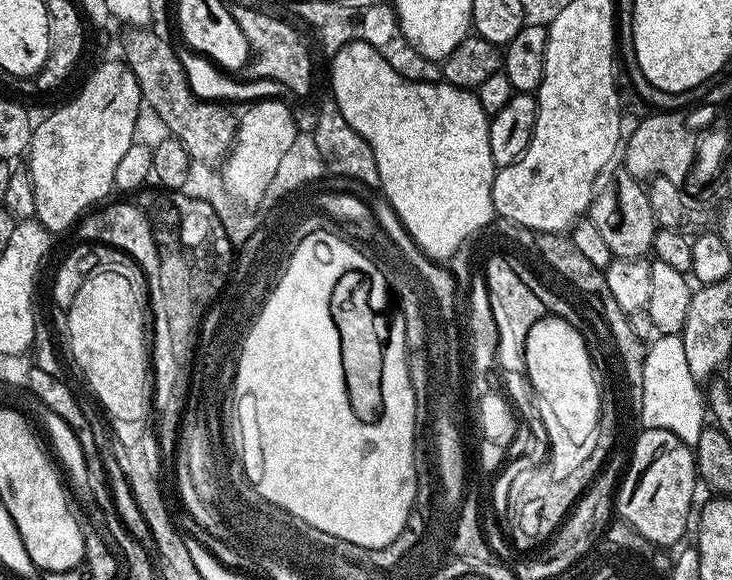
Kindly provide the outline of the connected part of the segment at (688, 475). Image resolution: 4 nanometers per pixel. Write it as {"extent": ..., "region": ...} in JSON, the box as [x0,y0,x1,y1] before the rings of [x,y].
{"extent":[615,428,696,545],"region":[[[644,428],[641,433],[616,489],[615,511],[619,519],[629,523],[653,544],[679,545],[688,528],[688,515],[692,512],[692,499],[696,496],[696,457],[693,449],[670,434],[670,430]]]}

